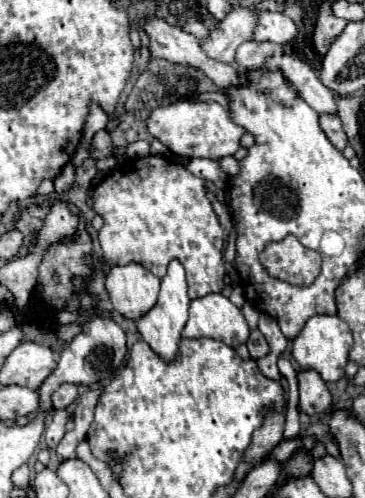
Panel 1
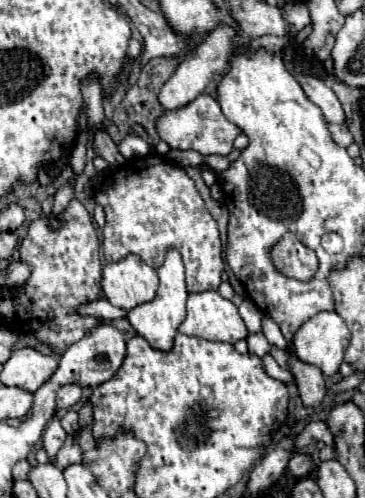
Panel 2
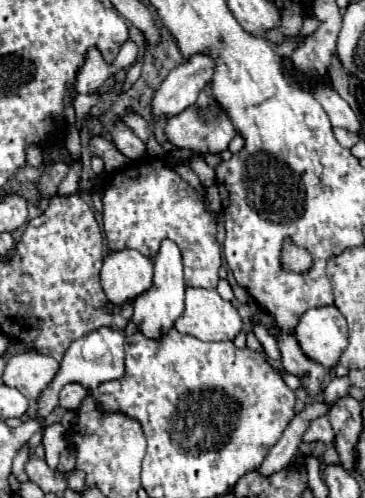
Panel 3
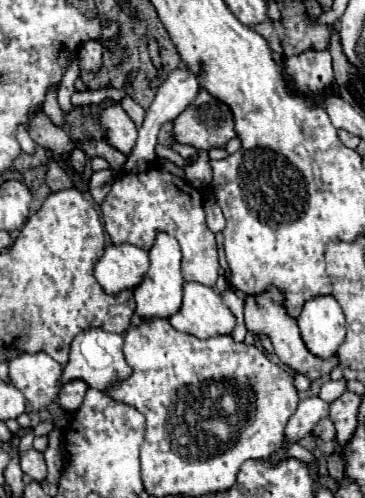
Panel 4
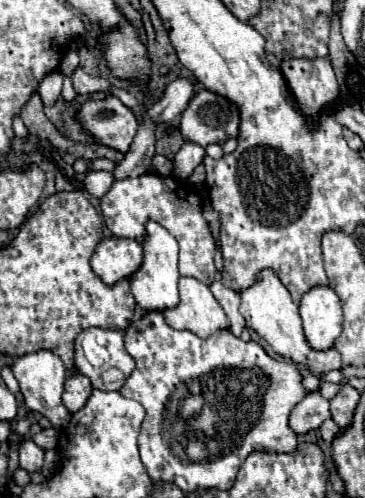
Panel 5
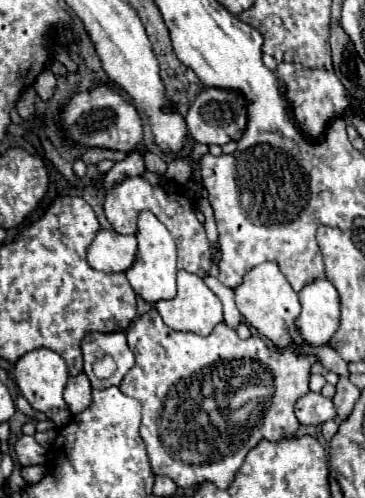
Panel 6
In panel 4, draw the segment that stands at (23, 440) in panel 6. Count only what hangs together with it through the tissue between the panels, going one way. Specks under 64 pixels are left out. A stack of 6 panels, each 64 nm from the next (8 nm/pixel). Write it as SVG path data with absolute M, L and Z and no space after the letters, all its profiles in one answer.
M30 448L28 452L22 454L20 466L22 466L22 472L26 472L28 476L32 476L36 482L40 482L40 480L46 478L46 462L44 462L44 456L38 450L34 450L34 448Z

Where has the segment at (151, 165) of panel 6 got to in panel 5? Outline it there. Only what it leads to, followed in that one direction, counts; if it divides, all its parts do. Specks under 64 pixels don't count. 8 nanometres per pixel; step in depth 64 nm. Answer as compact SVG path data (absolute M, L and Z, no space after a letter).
M156 154L152 158L152 170L158 174L158 176L170 176L172 174L172 162L160 154Z

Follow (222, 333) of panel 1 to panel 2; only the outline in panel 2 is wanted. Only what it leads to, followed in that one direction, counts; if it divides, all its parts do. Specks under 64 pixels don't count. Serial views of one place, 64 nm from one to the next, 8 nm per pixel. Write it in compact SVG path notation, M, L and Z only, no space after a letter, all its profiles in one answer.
M214 290L190 294L186 308L188 314L178 326L180 334L230 344L236 344L238 340L248 336L246 324L240 318L238 308Z

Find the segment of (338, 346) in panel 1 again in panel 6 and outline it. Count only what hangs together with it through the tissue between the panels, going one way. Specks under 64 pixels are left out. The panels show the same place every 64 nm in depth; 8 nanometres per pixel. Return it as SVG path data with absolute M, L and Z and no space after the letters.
M324 278L306 284L300 292L302 312L296 326L310 346L324 346L334 336L340 322L340 298L336 288Z

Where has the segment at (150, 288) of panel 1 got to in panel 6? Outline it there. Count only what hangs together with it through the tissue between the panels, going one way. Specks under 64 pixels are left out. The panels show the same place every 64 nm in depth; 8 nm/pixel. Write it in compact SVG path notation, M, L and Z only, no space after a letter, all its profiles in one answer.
M100 228L88 246L86 260L92 268L102 272L126 272L136 258L136 236L118 234Z

